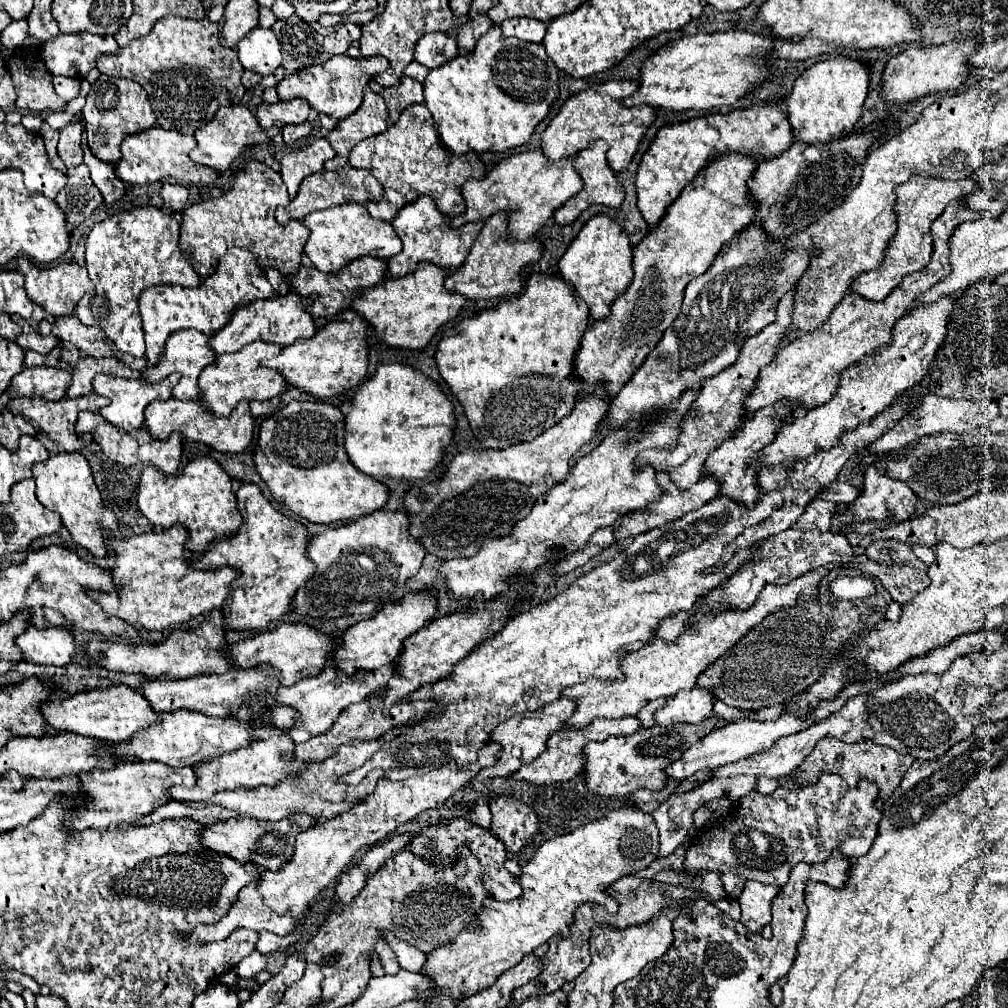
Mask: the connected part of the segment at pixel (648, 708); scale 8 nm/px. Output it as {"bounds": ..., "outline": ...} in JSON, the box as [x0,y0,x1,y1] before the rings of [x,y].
{"bounds":[636,697,666,728],"outline":[[[661,697],[649,702],[647,705],[641,708],[636,717],[642,723],[642,725],[645,726],[645,728],[650,728],[654,725],[655,721],[653,720],[653,714],[657,709],[666,703],[666,700],[666,697]]]}

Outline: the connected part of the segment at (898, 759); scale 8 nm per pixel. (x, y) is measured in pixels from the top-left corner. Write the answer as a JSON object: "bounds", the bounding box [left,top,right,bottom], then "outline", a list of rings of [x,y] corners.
{"bounds":[779,736,913,810],"outline":[[[827,736],[827,738],[823,738],[823,740],[817,742],[817,746],[811,752],[811,756],[807,756],[793,770],[791,776],[781,778],[779,786],[785,788],[785,790],[795,790],[795,788],[801,788],[803,784],[815,784],[819,780],[821,772],[835,772],[835,774],[839,774],[849,784],[849,788],[857,788],[859,780],[875,782],[877,788],[879,788],[879,794],[875,798],[875,806],[881,810],[885,798],[889,798],[891,792],[899,786],[903,774],[911,768],[911,764],[913,764],[911,756],[903,756],[903,754],[895,752],[893,748],[873,744],[871,740],[861,740],[861,742],[855,742],[855,744],[843,744],[841,740]]]}

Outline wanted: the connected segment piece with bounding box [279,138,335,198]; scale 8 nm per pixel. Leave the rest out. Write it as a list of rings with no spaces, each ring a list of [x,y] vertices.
[[[319,138],[311,142],[307,148],[289,152],[281,158],[281,170],[279,174],[283,176],[283,182],[287,184],[289,198],[293,198],[299,190],[299,184],[305,176],[319,172],[323,168],[323,162],[331,160],[335,156],[335,150],[325,138]]]

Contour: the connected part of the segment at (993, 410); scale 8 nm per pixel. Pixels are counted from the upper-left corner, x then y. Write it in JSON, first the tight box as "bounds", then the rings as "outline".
{"bounds":[867,394,999,454],"outline":[[[927,394],[919,408],[915,408],[911,414],[903,416],[891,430],[887,430],[879,440],[875,440],[867,452],[873,452],[873,454],[887,454],[887,452],[893,452],[893,450],[903,450],[907,448],[911,442],[919,440],[921,436],[925,434],[935,434],[935,432],[941,432],[941,430],[949,430],[949,432],[955,432],[955,434],[963,434],[963,432],[969,432],[973,428],[979,426],[979,422],[985,422],[985,420],[993,420],[999,416],[999,408],[997,408],[997,402],[973,402],[973,400],[951,400],[951,398],[941,398],[941,396],[935,396],[935,394]]]}

